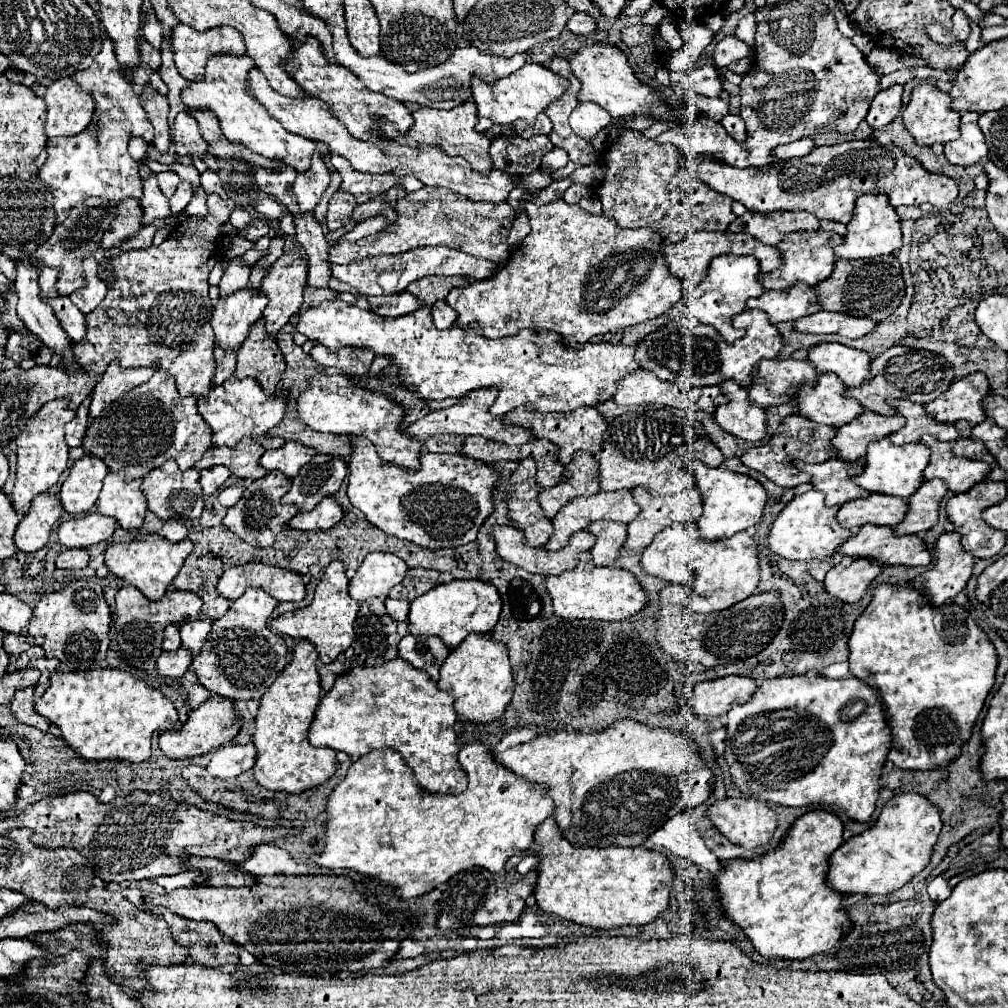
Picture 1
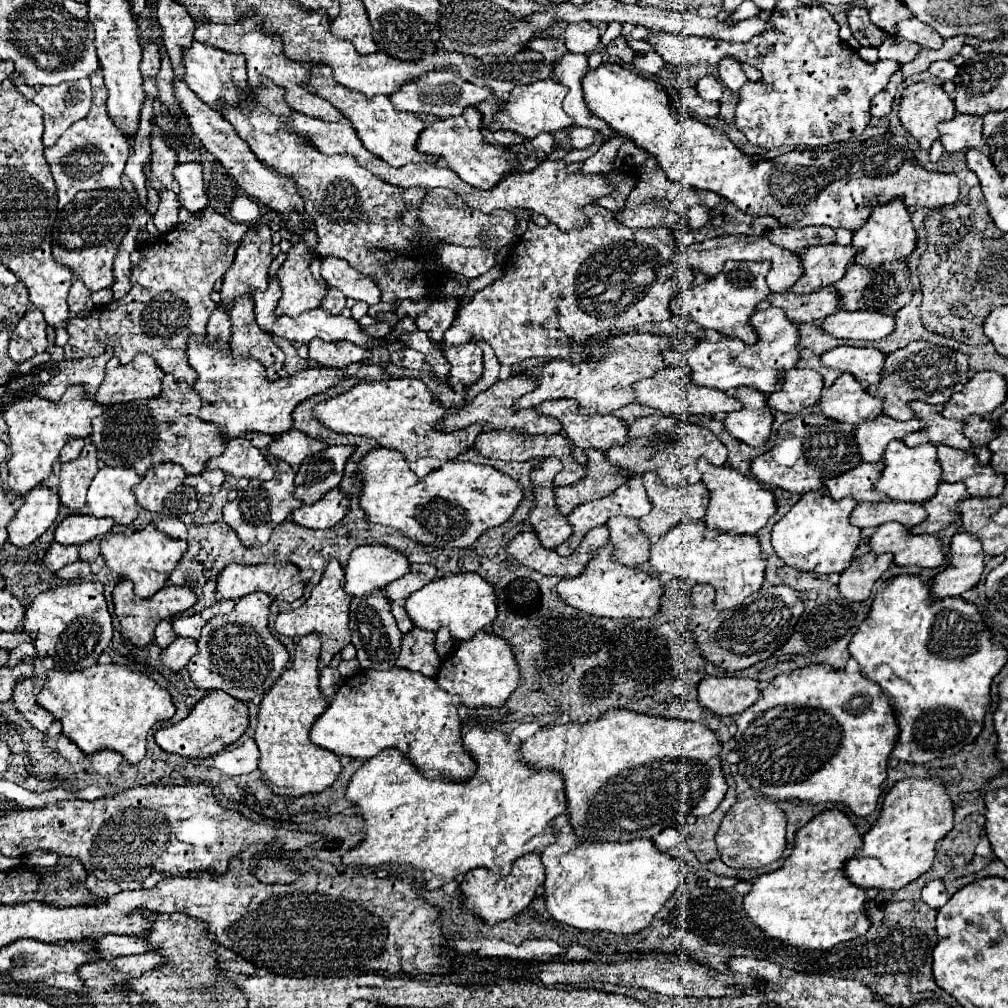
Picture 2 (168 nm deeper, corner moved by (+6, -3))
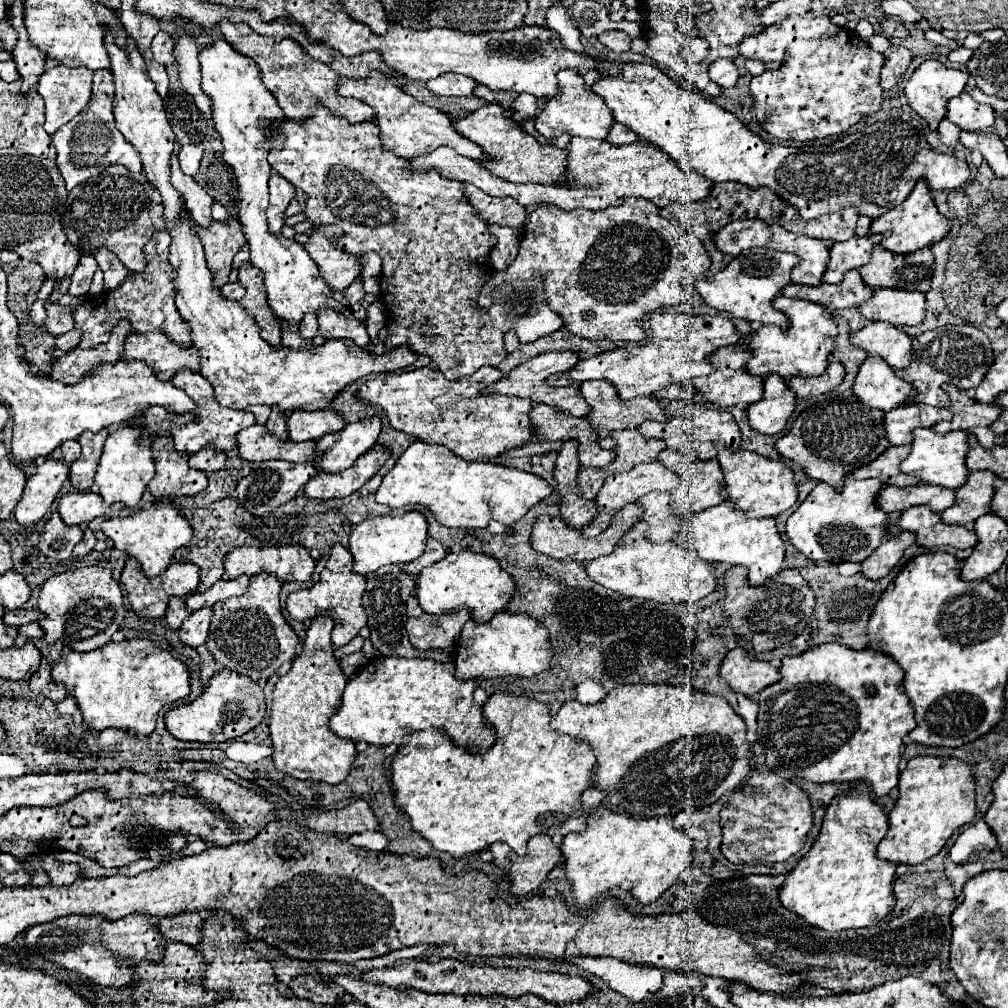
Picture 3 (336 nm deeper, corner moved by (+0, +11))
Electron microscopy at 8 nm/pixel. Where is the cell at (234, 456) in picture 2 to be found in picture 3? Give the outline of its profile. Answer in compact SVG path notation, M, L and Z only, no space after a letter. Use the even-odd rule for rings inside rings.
M252 424L236 436L238 456L242 460L288 460L288 462L312 462L316 442L282 442L266 432L266 426Z

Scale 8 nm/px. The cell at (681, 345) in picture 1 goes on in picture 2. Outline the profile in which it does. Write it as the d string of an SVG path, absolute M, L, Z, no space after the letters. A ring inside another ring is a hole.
M768 308L768 310L758 310L750 318L754 330L758 332L758 344L748 346L742 340L736 338L724 338L720 342L708 342L702 340L696 348L688 352L678 352L678 350L666 350L664 352L664 362L672 366L680 364L690 364L692 366L692 380L700 386L716 388L716 390L736 390L740 386L750 386L758 388L764 394L772 394L776 390L782 390L782 378L784 372L790 368L796 368L800 360L798 352L798 340L800 340L800 330L798 324L788 320L784 310L780 308Z

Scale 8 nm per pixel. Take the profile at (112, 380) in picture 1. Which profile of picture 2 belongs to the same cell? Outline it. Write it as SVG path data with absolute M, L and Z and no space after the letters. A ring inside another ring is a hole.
M138 354L132 362L120 364L112 358L106 366L106 376L96 392L96 402L116 404L142 398L154 398L160 394L164 372L148 354Z

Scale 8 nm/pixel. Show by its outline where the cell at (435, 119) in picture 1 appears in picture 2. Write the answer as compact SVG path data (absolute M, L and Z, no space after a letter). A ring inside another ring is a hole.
M466 108L460 116L438 120L432 126L428 126L420 134L416 148L424 154L438 156L436 166L442 168L450 166L450 170L454 170L466 184L478 190L490 190L492 186L496 186L496 182L500 182L500 178L518 172L520 164L510 148L486 142L480 128L482 128L482 114L476 108Z

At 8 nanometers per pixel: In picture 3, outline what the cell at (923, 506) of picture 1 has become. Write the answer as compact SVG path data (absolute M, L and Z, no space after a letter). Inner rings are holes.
M988 470L970 472L966 484L956 490L956 502L940 514L940 520L946 524L970 526L978 516L990 512L990 500L994 496L996 476Z

